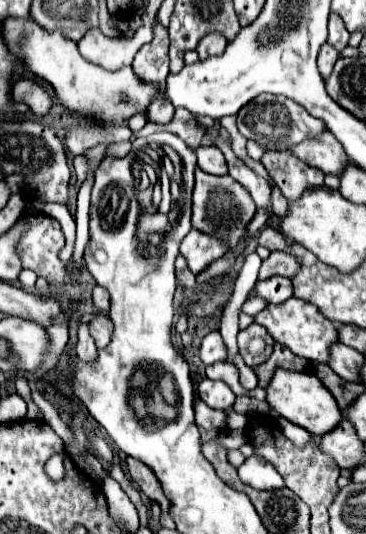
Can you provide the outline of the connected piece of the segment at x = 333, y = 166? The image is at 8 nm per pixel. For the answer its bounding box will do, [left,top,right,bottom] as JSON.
[290,130,348,176]

